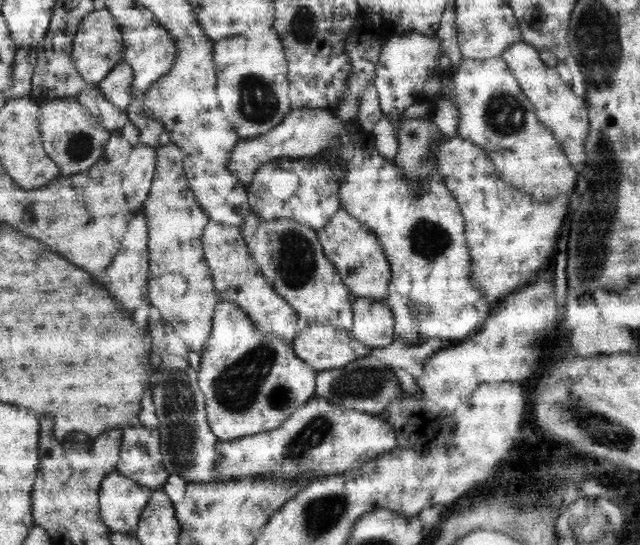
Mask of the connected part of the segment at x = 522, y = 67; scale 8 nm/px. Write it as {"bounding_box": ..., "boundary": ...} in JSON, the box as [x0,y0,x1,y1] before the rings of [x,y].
{"bounding_box":[501,41,590,165],"boundary":[[[519,41],[509,45],[501,55],[515,74],[523,93],[533,104],[537,117],[555,136],[569,162],[571,161],[573,165],[579,161],[583,162],[583,159],[586,159],[584,141],[587,139],[590,124],[586,99],[573,94],[571,85],[561,80],[556,68],[547,66],[539,58],[539,50],[535,46]]]}

